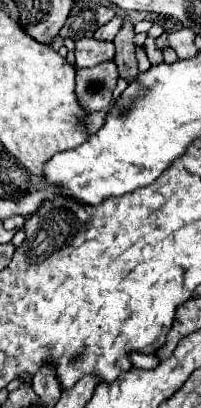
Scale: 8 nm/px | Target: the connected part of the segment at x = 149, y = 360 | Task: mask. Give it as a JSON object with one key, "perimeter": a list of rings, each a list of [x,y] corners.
{"perimeter":[[[143,353],[131,355],[131,361],[133,361],[133,367],[139,367],[139,369],[151,369],[159,365],[159,359],[155,359],[155,355],[143,355]]]}

